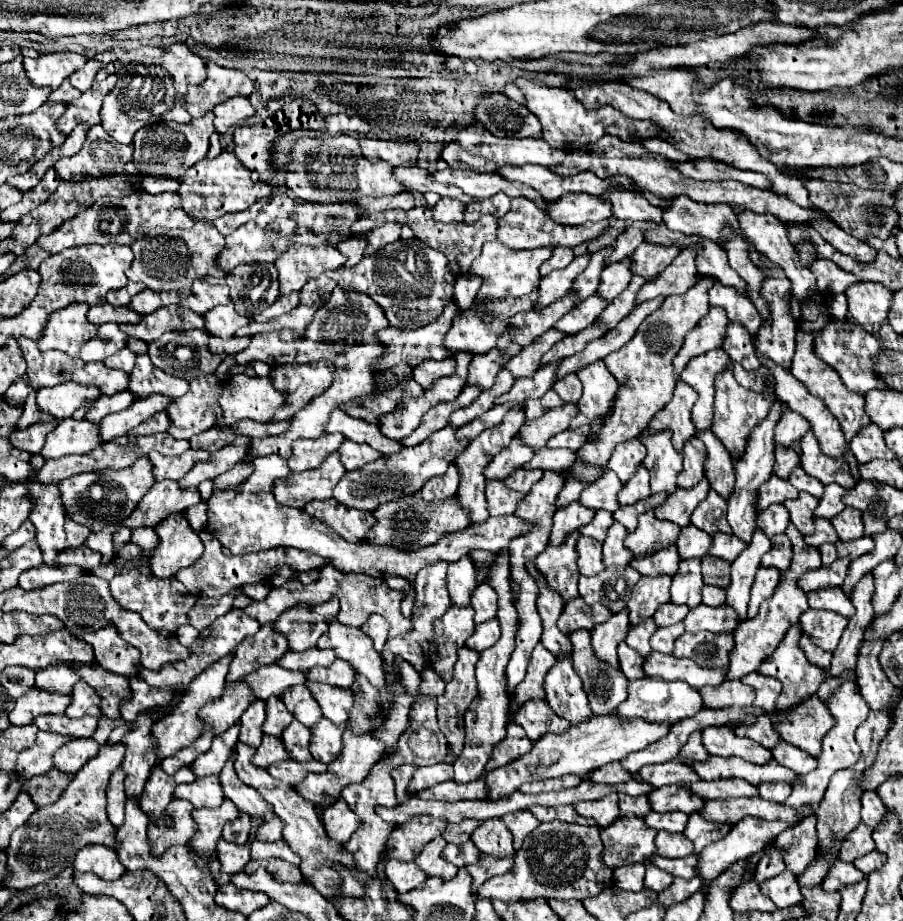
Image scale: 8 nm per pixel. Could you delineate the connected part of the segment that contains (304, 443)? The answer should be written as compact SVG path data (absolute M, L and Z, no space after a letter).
M324 433L318 439L296 439L292 443L292 455L288 459L288 467L292 471L308 471L316 469L324 463L324 459L334 453L346 437L340 433Z

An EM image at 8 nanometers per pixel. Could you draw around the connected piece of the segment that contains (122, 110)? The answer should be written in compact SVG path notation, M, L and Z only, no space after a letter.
M132 75L132 79L124 79L124 83L118 83L108 93L108 97L104 97L108 107L100 109L102 125L112 139L116 139L124 145L132 145L134 133L144 125L170 123L170 121L188 123L190 115L188 115L188 111L184 111L184 93L186 93L184 85L178 85L170 75L166 75L166 77Z

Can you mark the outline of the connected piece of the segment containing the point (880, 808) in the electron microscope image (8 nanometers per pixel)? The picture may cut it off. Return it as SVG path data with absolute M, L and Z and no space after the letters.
M864 791L862 795L862 823L868 827L876 827L880 823L880 817L884 817L884 803L880 801L878 793L874 791Z

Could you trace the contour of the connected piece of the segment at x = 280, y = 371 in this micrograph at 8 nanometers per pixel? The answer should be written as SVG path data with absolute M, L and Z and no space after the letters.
M328 361L298 365L298 363L286 363L270 371L272 383L276 389L284 389L288 393L288 401L280 413L272 421L282 421L292 417L298 409L302 409L314 395L324 393L336 375L336 367Z

